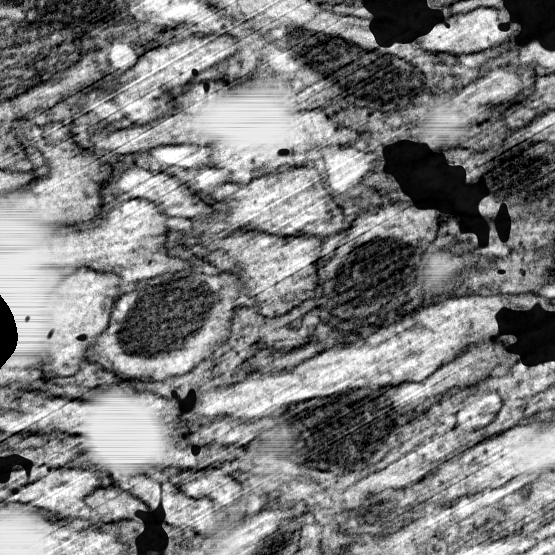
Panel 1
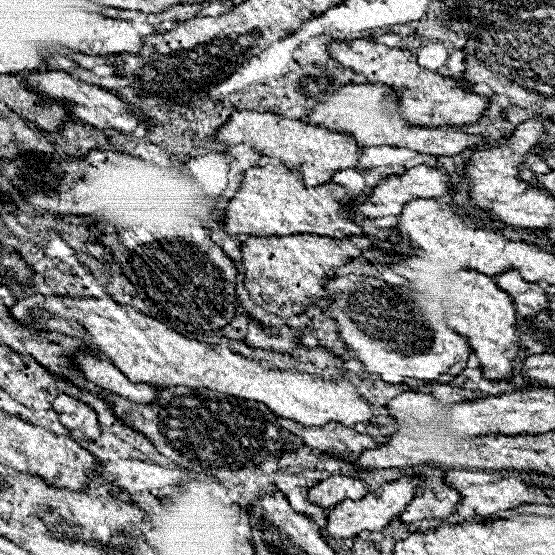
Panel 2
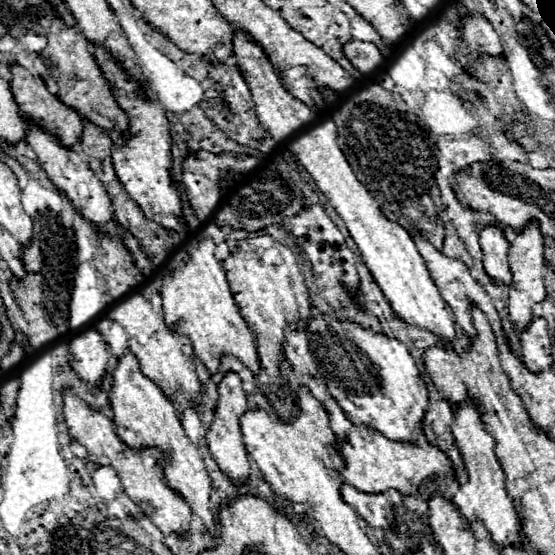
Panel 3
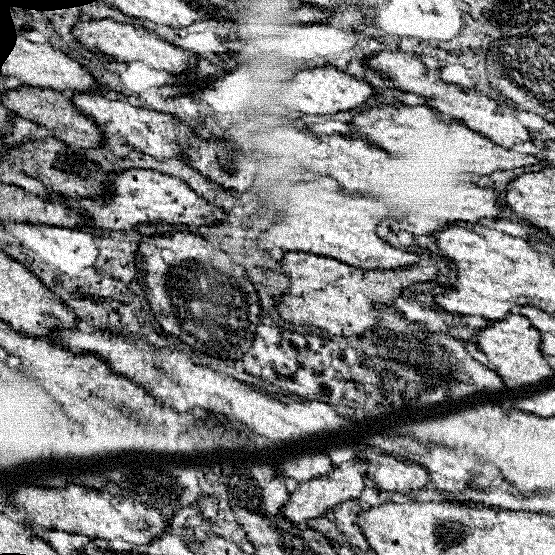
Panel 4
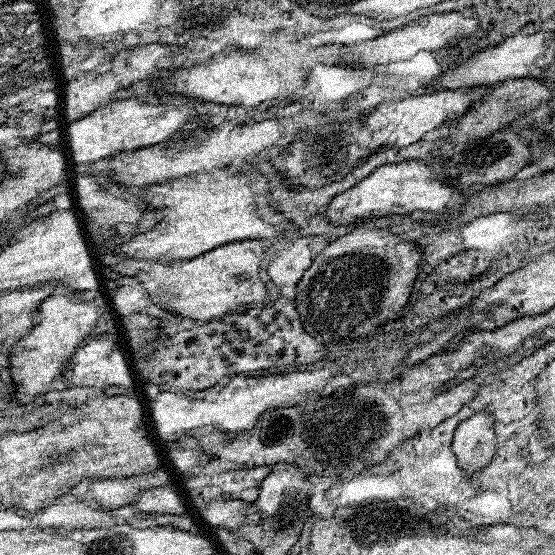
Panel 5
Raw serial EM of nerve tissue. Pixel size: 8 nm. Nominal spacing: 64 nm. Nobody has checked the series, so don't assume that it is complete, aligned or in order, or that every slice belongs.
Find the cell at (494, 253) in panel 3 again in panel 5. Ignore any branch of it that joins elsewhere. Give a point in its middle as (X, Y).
(231, 514)

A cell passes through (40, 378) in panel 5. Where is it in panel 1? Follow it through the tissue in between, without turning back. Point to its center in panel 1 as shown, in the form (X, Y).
(78, 312)

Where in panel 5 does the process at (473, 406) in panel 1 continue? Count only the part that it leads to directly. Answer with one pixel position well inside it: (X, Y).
(474, 444)

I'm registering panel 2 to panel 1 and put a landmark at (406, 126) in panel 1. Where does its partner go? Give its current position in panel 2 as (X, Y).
(148, 126)

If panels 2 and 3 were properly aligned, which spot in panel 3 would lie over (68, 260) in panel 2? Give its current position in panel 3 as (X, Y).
(207, 95)

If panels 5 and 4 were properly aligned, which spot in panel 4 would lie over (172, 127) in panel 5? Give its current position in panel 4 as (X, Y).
(384, 136)

